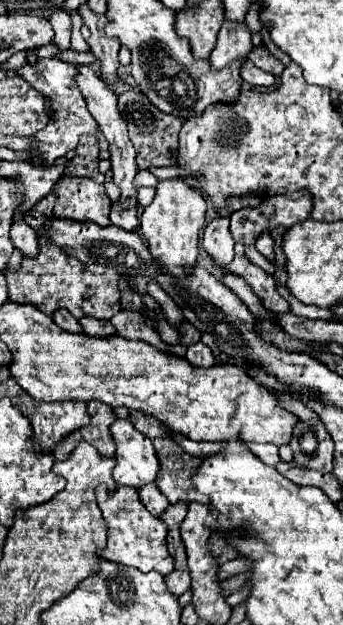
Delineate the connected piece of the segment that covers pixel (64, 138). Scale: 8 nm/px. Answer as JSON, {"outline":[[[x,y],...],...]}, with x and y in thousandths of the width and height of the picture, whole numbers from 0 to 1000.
{"outline":[[[114,94],[114,101],[102,107],[73,104],[55,110],[55,117],[67,120],[67,126],[79,126],[90,133],[90,139],[102,139],[120,152],[149,155],[149,171],[155,171],[155,194],[137,197],[137,203],[125,210],[114,210],[102,216],[102,222],[114,226],[114,245],[125,245],[131,251],[131,264],[149,264],[166,251],[184,251],[195,242],[219,238],[230,229],[236,216],[271,216],[289,229],[289,238],[312,238],[306,219],[294,213],[294,206],[283,203],[283,194],[271,190],[271,184],[254,174],[248,155],[236,152],[219,120],[224,120],[224,104],[190,101],[178,94]]]}

